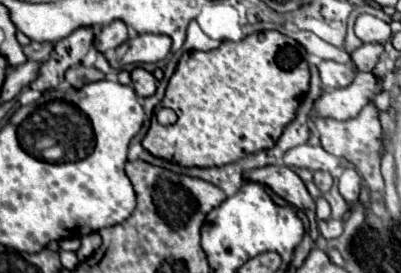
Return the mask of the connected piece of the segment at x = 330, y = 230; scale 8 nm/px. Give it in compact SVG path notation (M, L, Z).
M326 220L326 222L318 222L318 228L322 232L324 238L338 238L344 230L344 220Z

